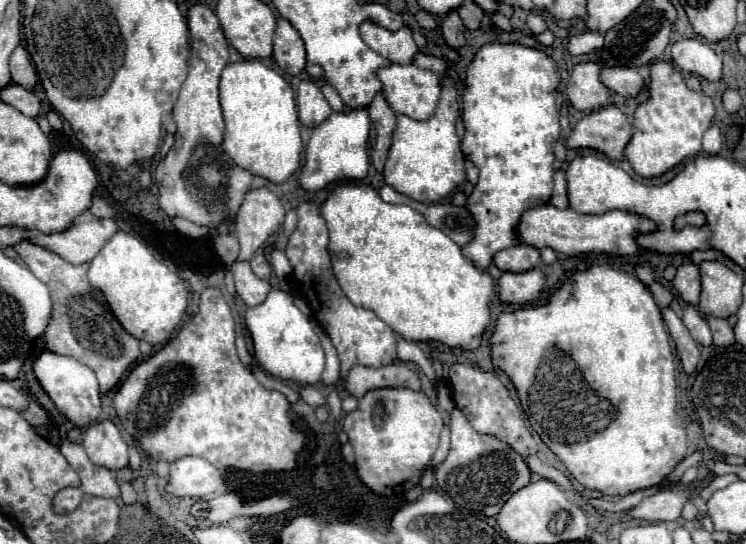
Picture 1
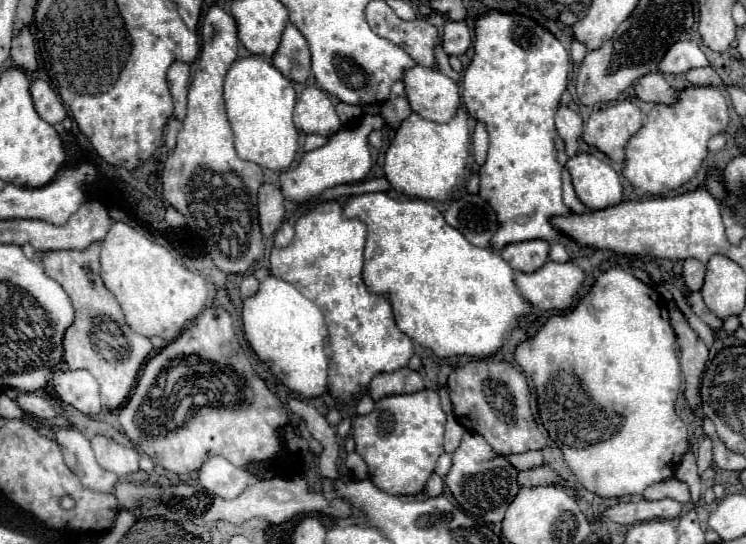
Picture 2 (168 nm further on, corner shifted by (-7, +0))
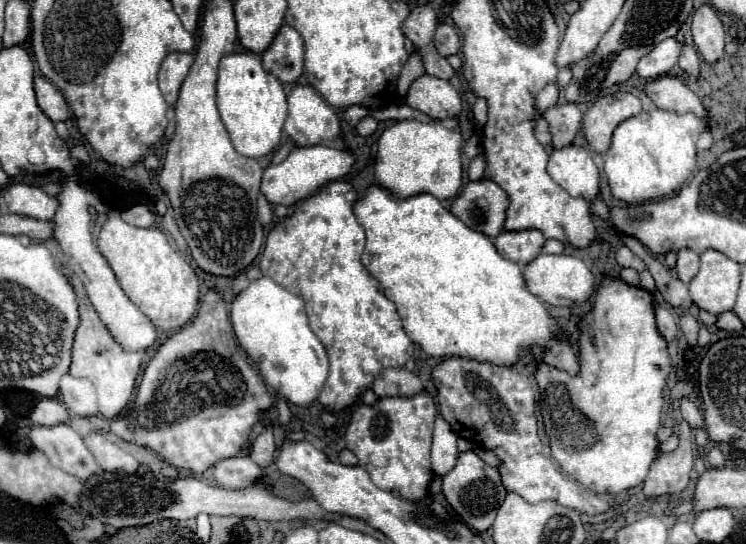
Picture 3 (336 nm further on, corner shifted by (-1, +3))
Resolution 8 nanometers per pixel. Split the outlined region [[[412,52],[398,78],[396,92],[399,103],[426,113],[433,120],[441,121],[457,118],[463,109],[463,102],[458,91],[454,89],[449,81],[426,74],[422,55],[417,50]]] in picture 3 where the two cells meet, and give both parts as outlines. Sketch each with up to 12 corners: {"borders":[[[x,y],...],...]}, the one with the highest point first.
{"borders":[[[413,50],[398,78],[396,92],[410,85],[426,74],[422,55]],[[417,78],[399,103],[439,121],[463,109],[451,83]]]}

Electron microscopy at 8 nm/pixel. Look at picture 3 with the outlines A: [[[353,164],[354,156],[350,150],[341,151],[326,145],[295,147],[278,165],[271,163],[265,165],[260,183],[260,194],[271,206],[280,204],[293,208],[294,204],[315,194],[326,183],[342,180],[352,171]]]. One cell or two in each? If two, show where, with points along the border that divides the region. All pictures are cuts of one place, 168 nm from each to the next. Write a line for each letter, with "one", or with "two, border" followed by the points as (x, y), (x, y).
A: one

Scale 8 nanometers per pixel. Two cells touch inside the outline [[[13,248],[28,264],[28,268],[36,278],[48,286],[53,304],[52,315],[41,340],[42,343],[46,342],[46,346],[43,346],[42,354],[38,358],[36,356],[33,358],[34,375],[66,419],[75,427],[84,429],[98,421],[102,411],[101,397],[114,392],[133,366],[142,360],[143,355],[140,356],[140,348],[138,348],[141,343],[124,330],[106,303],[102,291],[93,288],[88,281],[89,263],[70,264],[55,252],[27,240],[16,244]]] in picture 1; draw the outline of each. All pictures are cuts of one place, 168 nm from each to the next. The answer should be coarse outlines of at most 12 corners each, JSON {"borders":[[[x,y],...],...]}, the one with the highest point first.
{"borders":[[[13,248],[50,291],[44,350],[96,373],[102,396],[142,360],[89,263]],[[42,349],[33,371],[75,427],[101,415],[96,373]]]}

